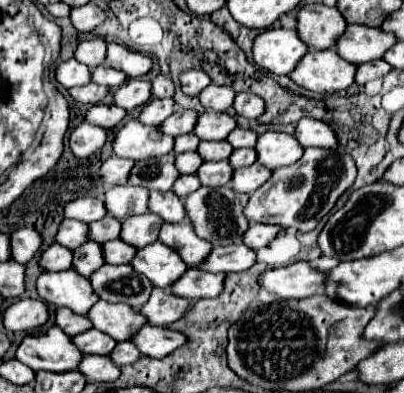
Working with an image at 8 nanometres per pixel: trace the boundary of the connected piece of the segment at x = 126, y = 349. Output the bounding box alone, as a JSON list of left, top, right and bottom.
[108,340,142,368]

